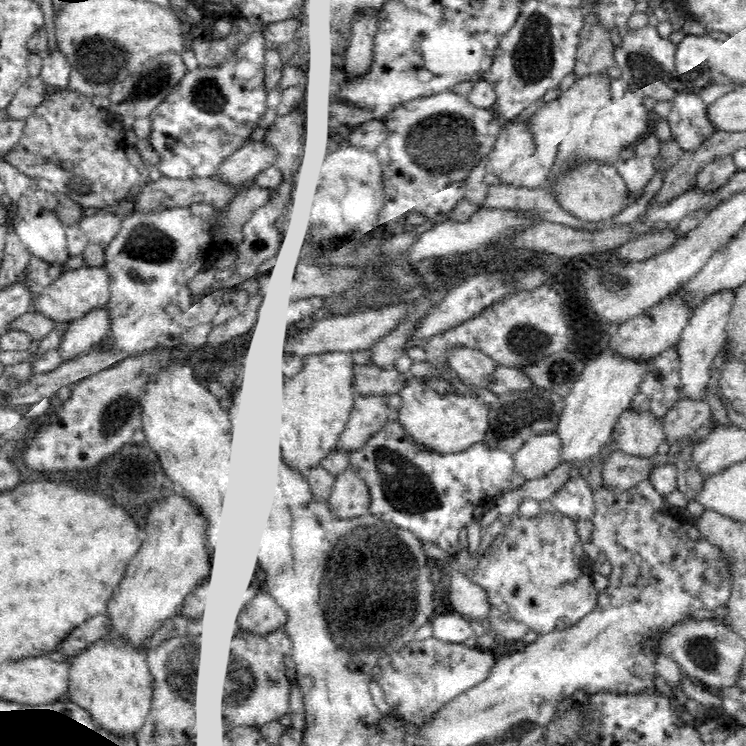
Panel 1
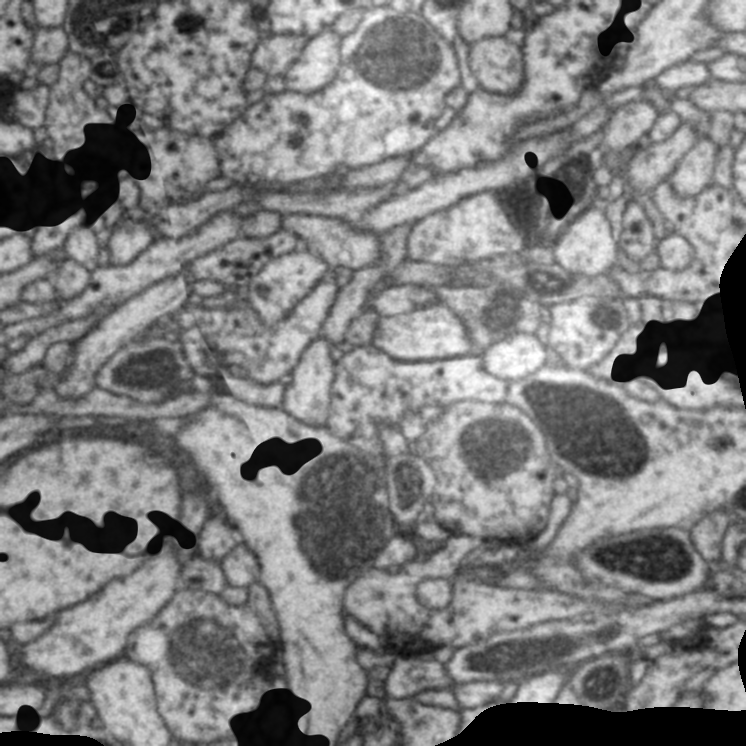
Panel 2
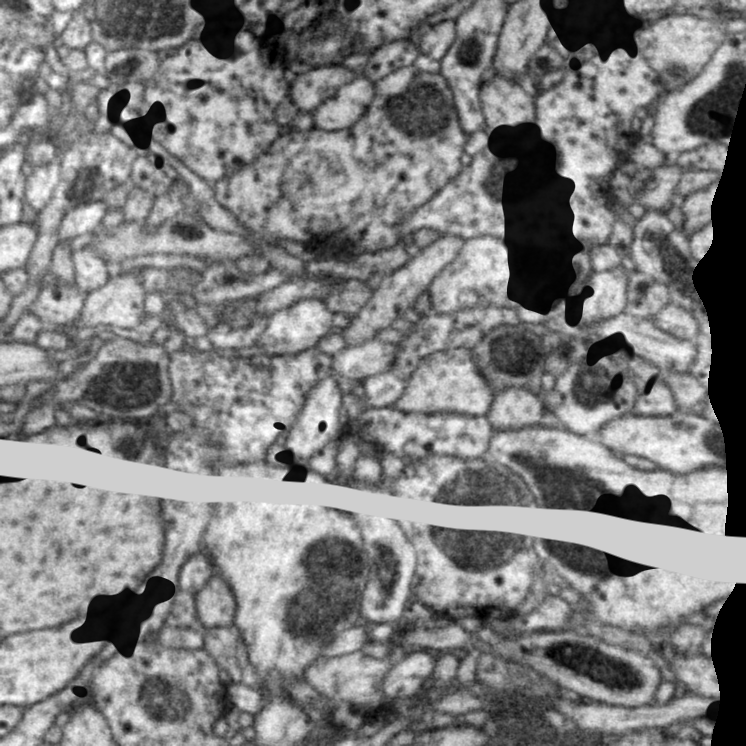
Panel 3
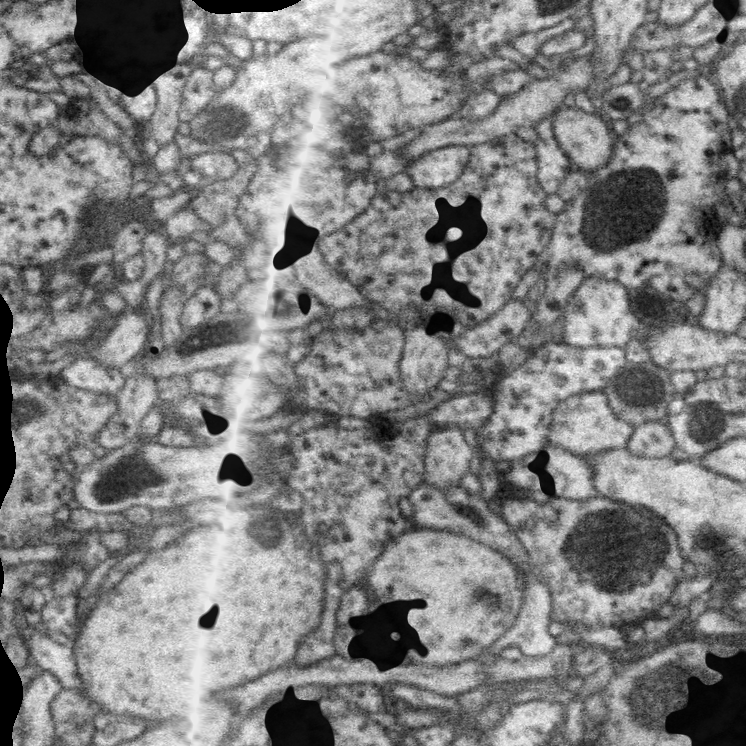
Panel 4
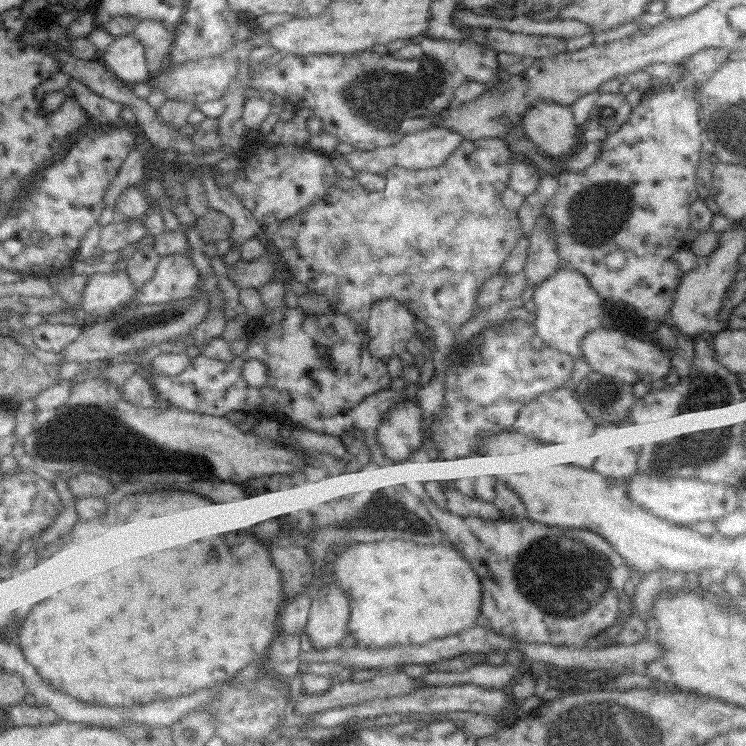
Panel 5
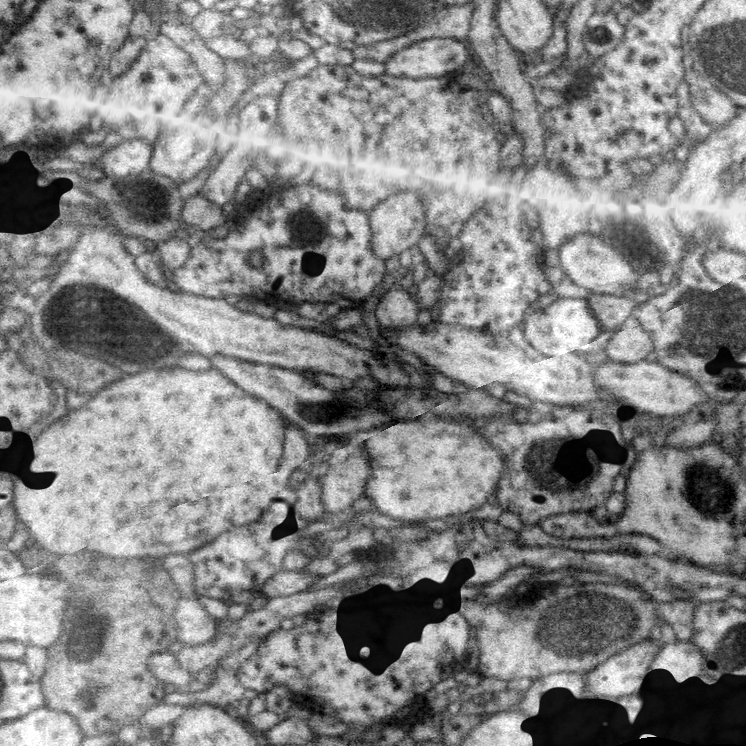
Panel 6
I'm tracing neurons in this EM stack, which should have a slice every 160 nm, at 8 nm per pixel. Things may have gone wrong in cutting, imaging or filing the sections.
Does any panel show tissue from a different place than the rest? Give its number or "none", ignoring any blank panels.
none

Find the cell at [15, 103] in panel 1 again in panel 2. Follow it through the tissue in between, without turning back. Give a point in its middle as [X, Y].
[50, 44]

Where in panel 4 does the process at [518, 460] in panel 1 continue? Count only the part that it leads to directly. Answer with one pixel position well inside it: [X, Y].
[654, 440]

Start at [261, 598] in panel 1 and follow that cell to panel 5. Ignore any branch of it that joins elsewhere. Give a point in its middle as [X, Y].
[327, 618]

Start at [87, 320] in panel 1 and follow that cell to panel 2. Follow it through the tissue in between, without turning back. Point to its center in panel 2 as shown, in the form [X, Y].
[130, 238]

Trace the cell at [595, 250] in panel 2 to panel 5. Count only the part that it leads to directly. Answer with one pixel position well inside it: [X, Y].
[696, 312]

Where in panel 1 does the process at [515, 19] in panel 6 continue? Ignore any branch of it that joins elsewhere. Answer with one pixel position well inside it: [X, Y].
[593, 194]

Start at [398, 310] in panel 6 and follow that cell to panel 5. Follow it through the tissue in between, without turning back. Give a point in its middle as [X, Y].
[401, 433]

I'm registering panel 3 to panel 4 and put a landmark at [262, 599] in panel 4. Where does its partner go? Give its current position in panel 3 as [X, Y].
[118, 542]

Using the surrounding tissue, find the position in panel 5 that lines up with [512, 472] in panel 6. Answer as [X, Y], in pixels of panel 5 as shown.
[512, 586]

